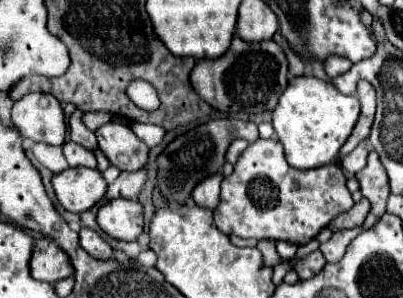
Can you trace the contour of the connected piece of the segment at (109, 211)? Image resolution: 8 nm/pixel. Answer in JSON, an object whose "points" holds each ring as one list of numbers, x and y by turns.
{"points":[[111,199,97,211,99,227,115,239,135,241,143,233,143,207,131,199]]}

